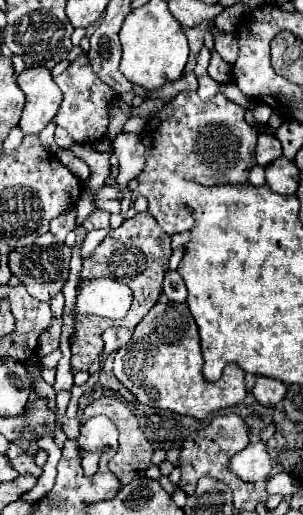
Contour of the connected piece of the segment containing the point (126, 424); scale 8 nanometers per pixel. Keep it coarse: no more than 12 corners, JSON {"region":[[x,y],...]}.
{"region":[[102,397],[84,409],[98,413],[120,433],[110,471],[122,485],[152,465],[152,445],[120,399]]}

